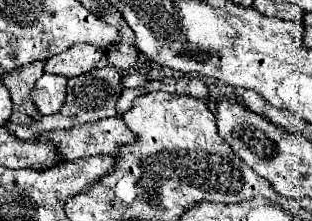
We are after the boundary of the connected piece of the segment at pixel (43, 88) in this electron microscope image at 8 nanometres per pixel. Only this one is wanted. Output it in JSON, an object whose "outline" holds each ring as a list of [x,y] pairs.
{"outline":[[[44,73],[36,87],[34,87],[34,95],[30,95],[38,107],[38,111],[42,111],[42,115],[52,115],[56,113],[66,97],[66,77],[58,77],[58,75],[50,75]]]}

